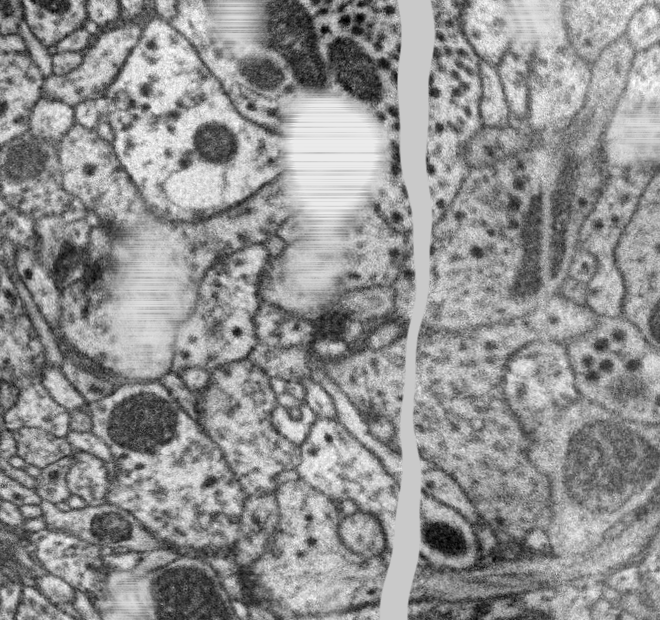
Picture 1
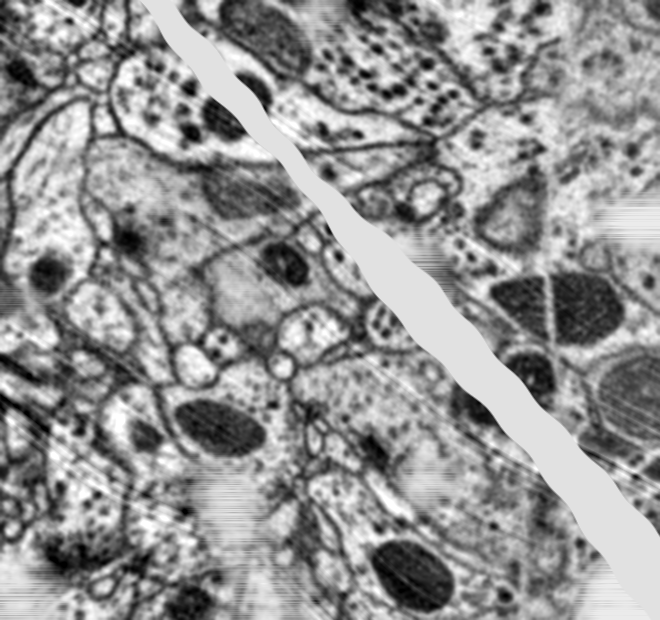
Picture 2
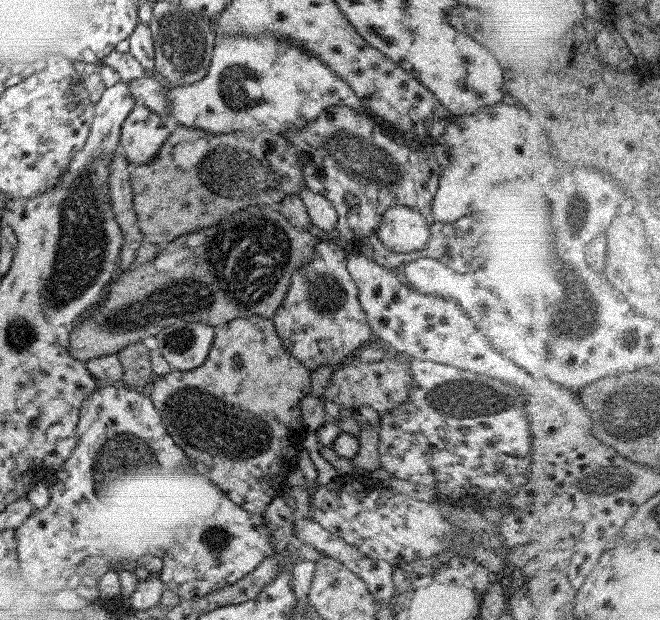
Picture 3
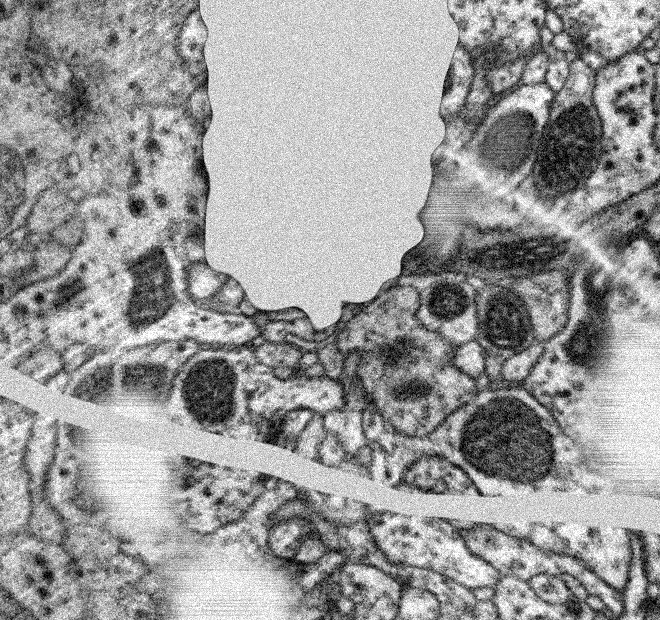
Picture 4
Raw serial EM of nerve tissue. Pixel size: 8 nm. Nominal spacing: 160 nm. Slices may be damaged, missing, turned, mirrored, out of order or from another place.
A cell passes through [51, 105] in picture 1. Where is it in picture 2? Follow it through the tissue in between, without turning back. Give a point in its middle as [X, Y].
[46, 250]

